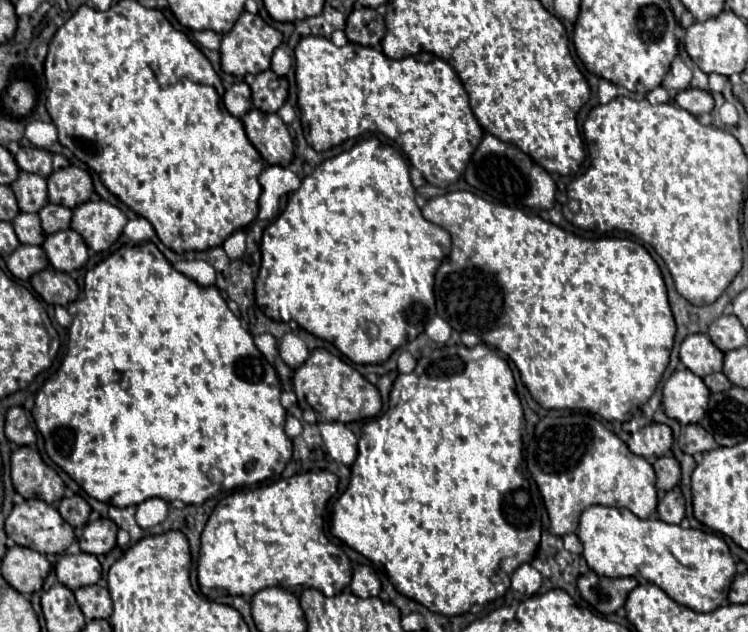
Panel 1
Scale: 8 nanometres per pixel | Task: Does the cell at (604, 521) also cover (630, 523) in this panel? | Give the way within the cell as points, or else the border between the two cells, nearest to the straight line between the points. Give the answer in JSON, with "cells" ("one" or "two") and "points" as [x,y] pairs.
{"cells":"one","points":[[614,524]]}

